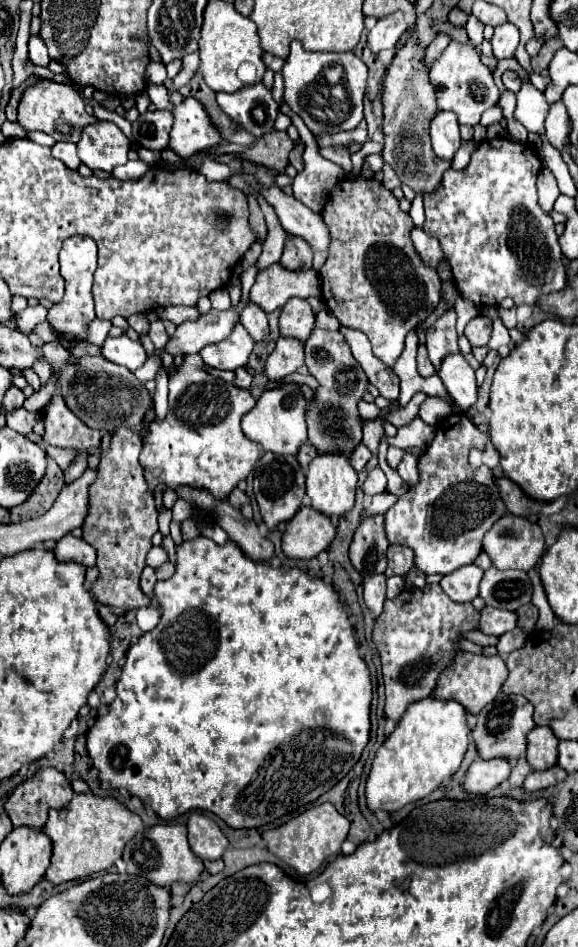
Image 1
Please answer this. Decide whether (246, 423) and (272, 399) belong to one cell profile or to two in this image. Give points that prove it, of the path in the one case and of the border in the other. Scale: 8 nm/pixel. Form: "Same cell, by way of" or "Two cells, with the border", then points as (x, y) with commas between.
Same cell, by way of (261, 412)

